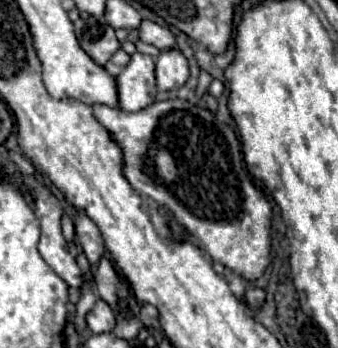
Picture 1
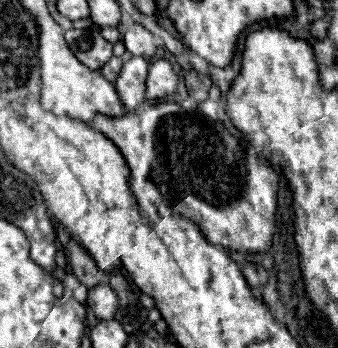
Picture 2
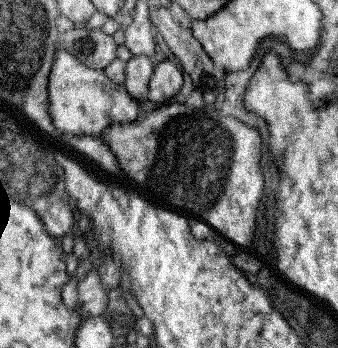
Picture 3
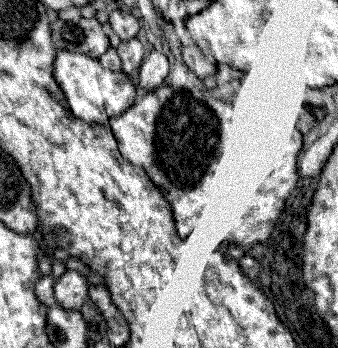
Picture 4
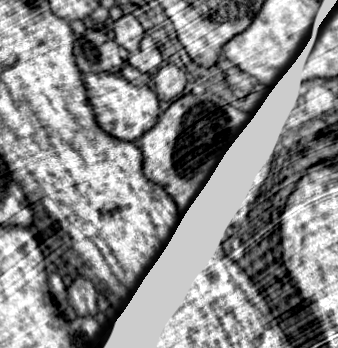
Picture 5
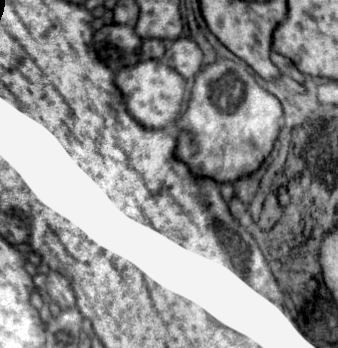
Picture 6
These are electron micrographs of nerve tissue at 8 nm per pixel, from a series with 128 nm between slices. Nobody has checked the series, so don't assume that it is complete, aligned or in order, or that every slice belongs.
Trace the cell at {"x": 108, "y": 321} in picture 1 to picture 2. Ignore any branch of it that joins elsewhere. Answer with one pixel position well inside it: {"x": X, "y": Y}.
{"x": 102, "y": 300}

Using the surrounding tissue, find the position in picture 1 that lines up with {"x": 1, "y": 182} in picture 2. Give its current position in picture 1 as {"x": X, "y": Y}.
{"x": 11, "y": 174}

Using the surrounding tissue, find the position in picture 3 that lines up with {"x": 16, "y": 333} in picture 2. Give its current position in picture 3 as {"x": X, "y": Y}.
{"x": 28, "y": 322}

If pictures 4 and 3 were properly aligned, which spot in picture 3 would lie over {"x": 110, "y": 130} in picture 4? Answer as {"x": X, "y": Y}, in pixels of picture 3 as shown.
{"x": 113, "y": 151}

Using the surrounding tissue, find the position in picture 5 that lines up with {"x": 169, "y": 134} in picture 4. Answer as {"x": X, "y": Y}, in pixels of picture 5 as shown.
{"x": 180, "y": 140}

